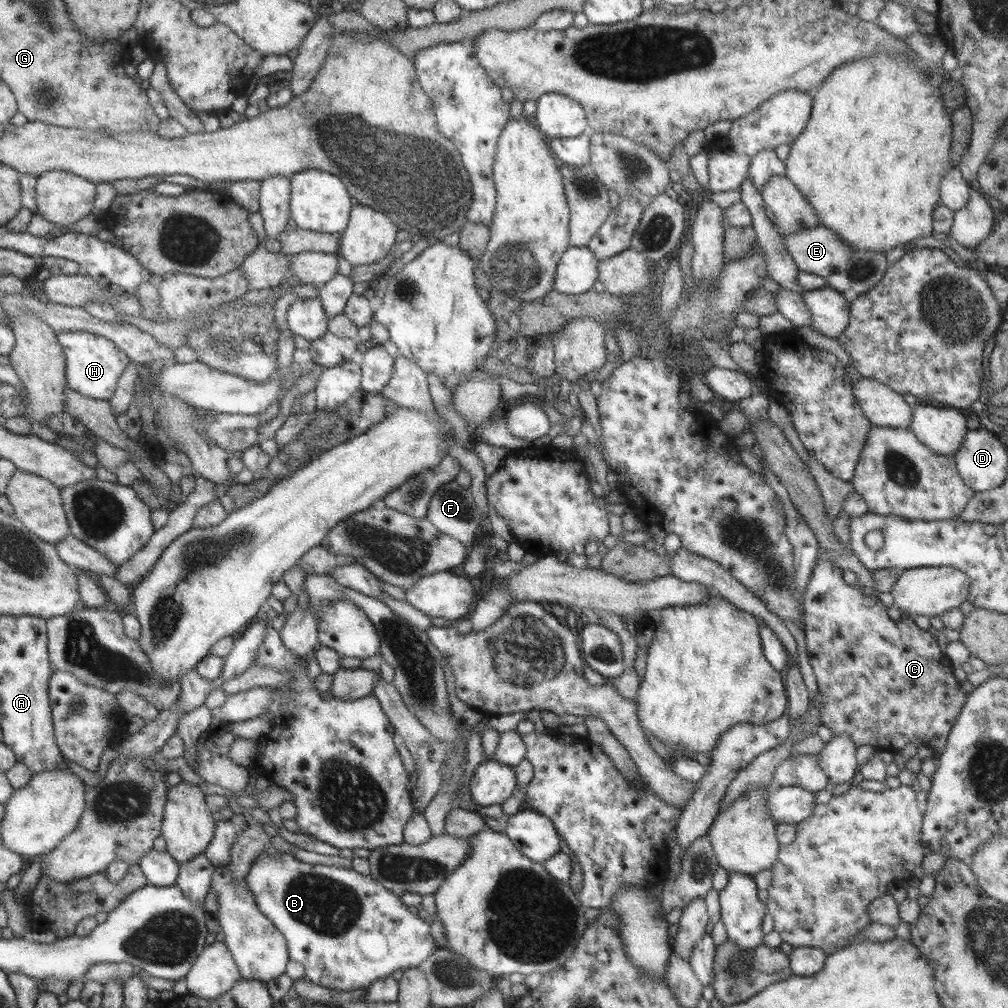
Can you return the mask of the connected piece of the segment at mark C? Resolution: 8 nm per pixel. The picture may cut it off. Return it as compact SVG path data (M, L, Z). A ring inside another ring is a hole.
M816 558L815 564L813 564L813 570L811 570L809 580L802 594L802 614L803 634L806 638L808 662L814 672L820 695L823 695L824 698L823 704L820 706L820 724L829 728L835 735L839 733L849 735L856 747L862 744L869 744L869 746L872 746L875 750L895 753L901 750L908 742L919 738L918 745L931 748L934 755L937 756L937 754L944 749L945 738L947 738L956 717L959 716L967 694L961 690L961 682L955 679L952 673L952 664L948 658L941 653L941 650L939 650L935 638L933 638L928 631L919 629L919 627L913 623L913 616L897 617L896 614L893 614L887 606L883 605L883 603L877 599L876 593L865 596L858 584L846 584L843 581L842 571L831 562L831 559L828 560L827 558ZM880 654L887 656L888 665L885 668L879 666L879 662L877 661Z

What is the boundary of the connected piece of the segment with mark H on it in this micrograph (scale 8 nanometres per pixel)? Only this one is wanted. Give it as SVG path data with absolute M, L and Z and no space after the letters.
M61 332L56 336L56 341L65 356L66 386L83 396L108 400L113 395L117 378L129 364L128 357L110 340L94 333Z

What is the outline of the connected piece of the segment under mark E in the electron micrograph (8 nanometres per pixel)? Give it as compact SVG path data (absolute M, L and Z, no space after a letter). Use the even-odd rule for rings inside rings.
M823 225L801 232L791 232L786 234L783 240L788 254L800 271L820 276L825 280L825 286L839 293L851 290L859 295L871 290L881 281L889 266L883 251L854 249Z

